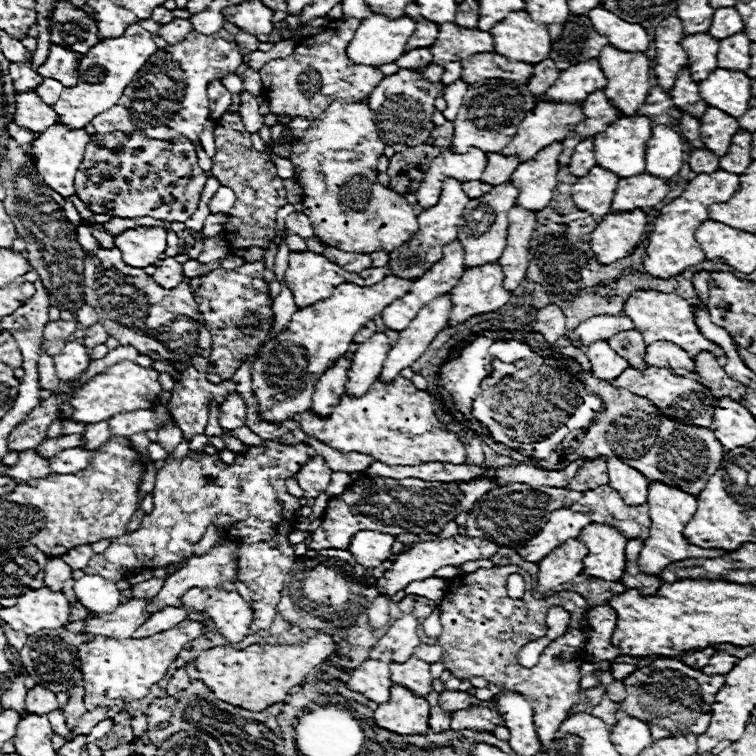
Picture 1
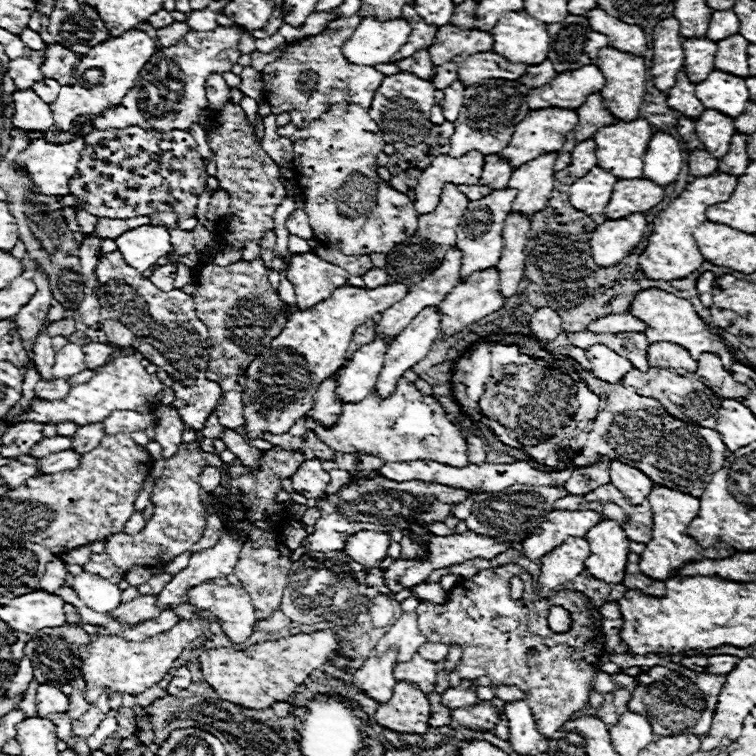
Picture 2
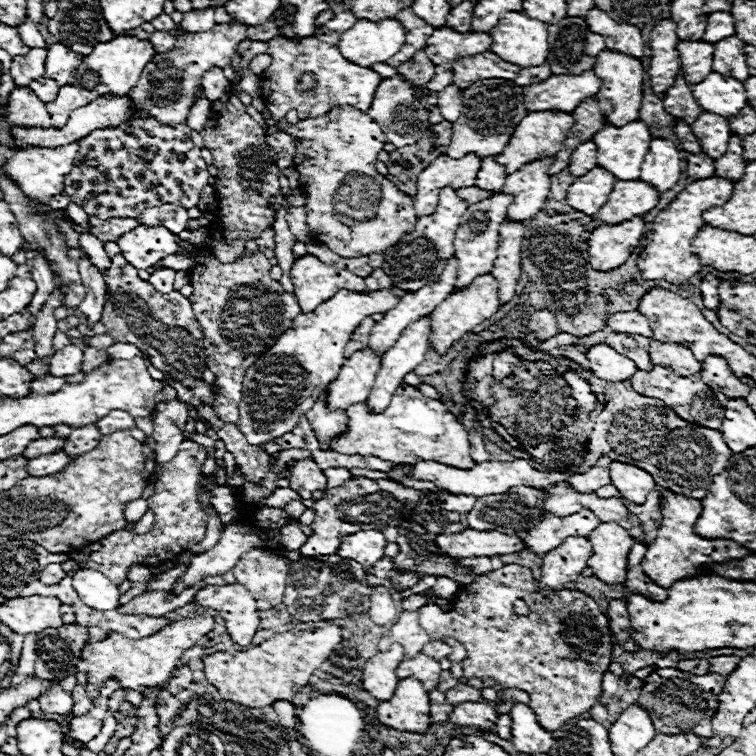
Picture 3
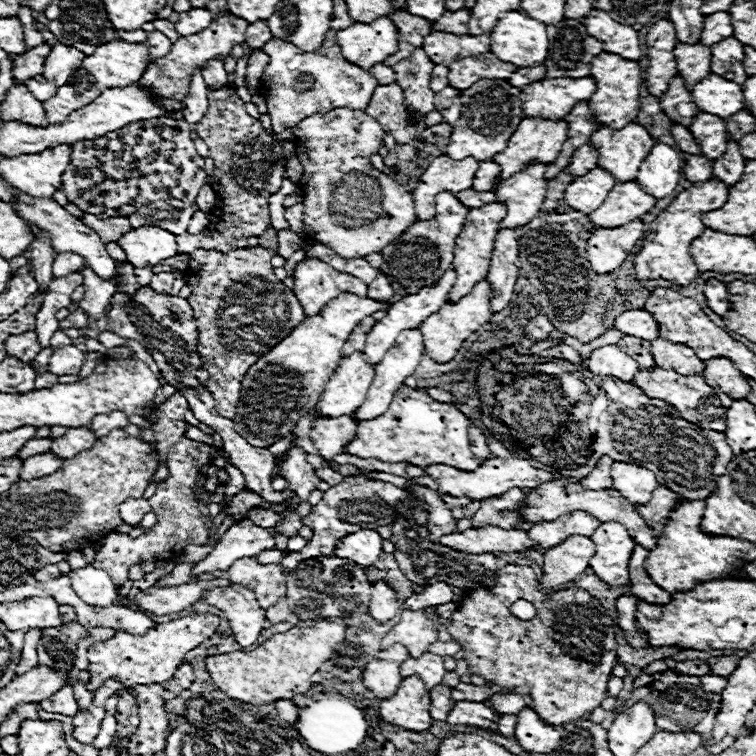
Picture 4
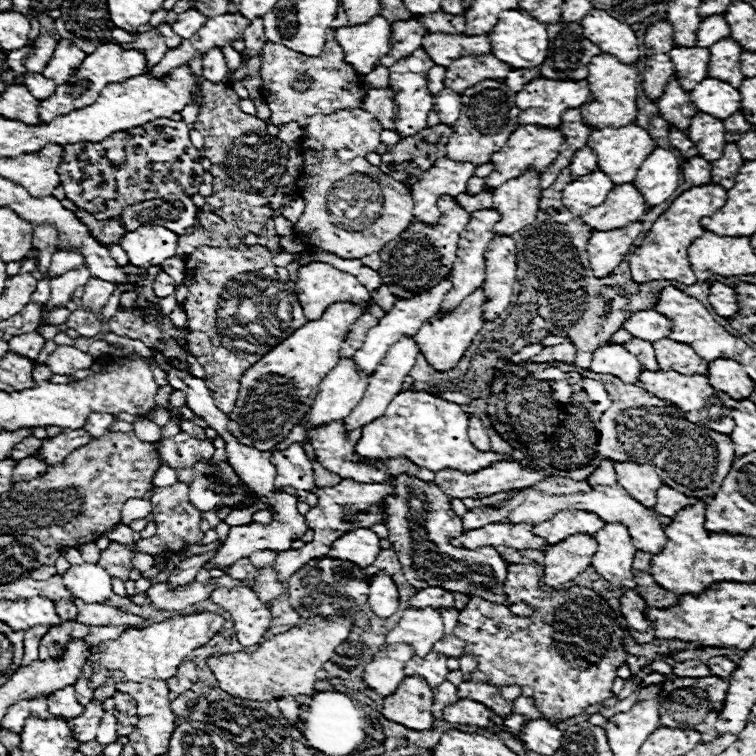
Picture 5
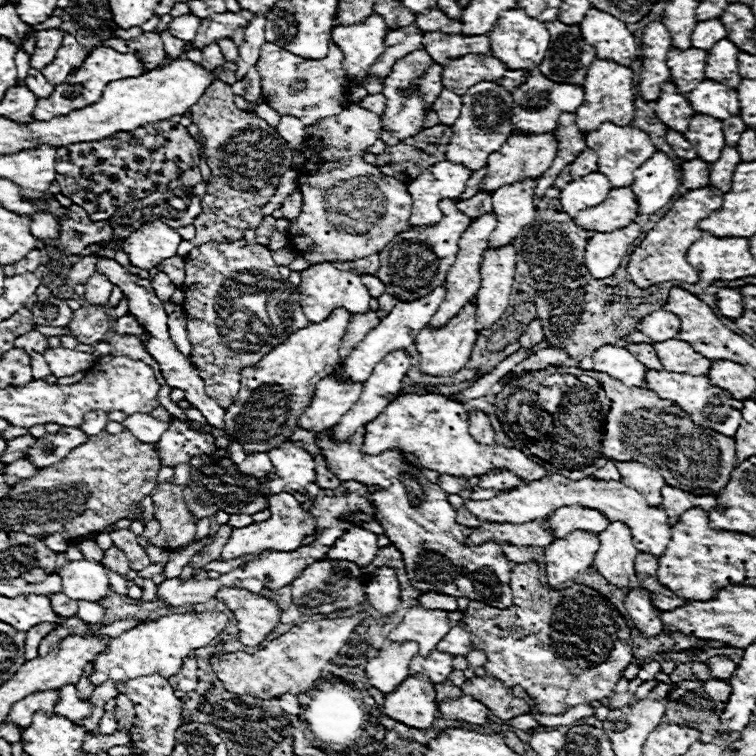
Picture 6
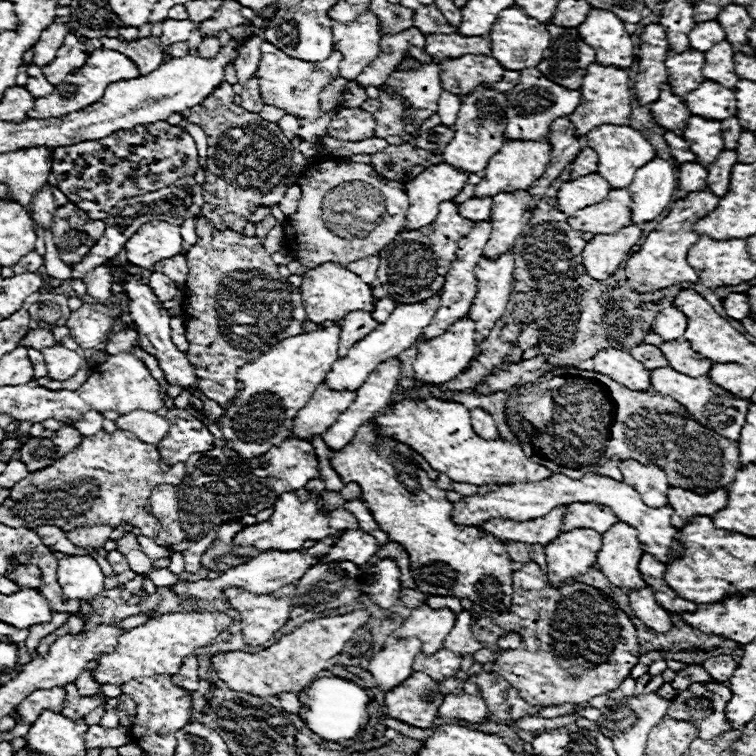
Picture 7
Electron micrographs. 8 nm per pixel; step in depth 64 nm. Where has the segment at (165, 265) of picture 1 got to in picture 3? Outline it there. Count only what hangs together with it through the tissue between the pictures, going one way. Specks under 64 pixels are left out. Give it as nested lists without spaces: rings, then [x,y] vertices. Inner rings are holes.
[[[158,268],[158,270],[154,270],[152,276],[150,276],[150,284],[152,284],[158,292],[168,294],[170,290],[174,290],[174,288],[172,288],[174,276],[176,276],[174,270],[170,270],[170,268]]]

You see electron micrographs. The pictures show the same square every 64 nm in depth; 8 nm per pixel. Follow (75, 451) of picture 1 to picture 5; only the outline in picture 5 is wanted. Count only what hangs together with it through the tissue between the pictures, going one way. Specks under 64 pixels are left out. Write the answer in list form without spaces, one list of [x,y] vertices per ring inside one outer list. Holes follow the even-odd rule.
[[[28,456],[28,458],[20,460],[20,462],[16,462],[12,478],[14,478],[14,482],[20,482],[20,480],[32,480],[32,478],[42,476],[46,470],[48,470],[48,464],[40,462],[40,460],[34,458],[34,456]]]

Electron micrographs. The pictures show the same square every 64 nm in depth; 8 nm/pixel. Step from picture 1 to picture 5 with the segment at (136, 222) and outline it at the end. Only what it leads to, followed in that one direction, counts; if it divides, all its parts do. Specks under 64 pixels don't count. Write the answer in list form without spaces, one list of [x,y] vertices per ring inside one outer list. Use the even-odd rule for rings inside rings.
[[[76,210],[74,212],[74,216],[90,230],[90,234],[94,236],[94,238],[98,238],[98,242],[102,242],[102,244],[118,244],[118,240],[122,238],[122,234],[124,234],[124,230],[122,230],[122,226],[120,226],[120,222],[118,220],[106,220],[106,222],[102,222],[102,220],[96,220],[92,214],[88,214],[86,210]]]

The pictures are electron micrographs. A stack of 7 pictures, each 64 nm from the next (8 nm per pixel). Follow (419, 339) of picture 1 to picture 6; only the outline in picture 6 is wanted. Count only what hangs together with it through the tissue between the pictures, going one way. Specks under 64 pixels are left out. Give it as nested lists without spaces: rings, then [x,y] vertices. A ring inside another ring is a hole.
[[[398,350],[398,352],[388,354],[388,356],[374,368],[374,374],[364,382],[364,386],[362,386],[362,398],[358,398],[358,402],[350,408],[350,412],[346,412],[346,418],[342,418],[342,422],[338,422],[338,426],[332,426],[332,428],[330,428],[330,436],[332,436],[336,442],[348,442],[350,436],[352,436],[360,426],[366,426],[370,420],[374,420],[378,414],[382,414],[384,408],[396,398],[396,392],[398,392],[400,386],[402,386],[402,378],[406,376],[408,366],[410,366],[410,358],[408,358],[406,350]]]

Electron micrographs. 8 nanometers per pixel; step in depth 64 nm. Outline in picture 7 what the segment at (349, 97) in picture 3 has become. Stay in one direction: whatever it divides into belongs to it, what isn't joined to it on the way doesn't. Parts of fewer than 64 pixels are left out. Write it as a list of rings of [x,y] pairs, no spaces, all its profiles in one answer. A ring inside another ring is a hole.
[[[262,42],[260,52],[262,52],[262,58],[260,58],[260,66],[258,66],[258,82],[260,82],[262,102],[282,108],[288,114],[300,114],[304,118],[314,120],[320,110],[318,94],[326,84],[330,84],[340,74],[338,64],[340,64],[342,54],[338,54],[338,50],[334,50],[330,54],[330,58],[312,64],[312,62],[302,62],[302,60],[286,56],[282,50],[272,46],[270,42]]]

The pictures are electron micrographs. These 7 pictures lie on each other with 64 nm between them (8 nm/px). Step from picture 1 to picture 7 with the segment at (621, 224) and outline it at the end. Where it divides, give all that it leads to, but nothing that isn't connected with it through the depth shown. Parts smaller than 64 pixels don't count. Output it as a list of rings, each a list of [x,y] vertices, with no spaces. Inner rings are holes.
[[[626,226],[618,234],[598,234],[582,250],[582,262],[586,272],[596,280],[610,278],[630,248],[638,244],[642,230],[638,226]]]

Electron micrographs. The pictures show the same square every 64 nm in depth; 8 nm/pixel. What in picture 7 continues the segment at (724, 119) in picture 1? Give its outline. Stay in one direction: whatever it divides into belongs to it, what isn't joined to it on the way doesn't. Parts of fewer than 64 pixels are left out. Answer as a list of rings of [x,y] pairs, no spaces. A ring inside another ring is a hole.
[[[690,116],[690,122],[684,130],[684,138],[686,142],[690,142],[690,150],[694,152],[696,162],[702,166],[712,164],[724,150],[720,122],[710,122],[706,118]]]

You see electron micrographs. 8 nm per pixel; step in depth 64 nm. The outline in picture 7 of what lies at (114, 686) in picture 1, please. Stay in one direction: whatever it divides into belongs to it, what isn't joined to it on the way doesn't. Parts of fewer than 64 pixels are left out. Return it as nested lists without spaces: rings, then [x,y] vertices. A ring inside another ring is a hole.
[[[172,612],[156,616],[146,624],[124,632],[118,638],[118,646],[98,658],[98,668],[94,670],[92,678],[98,684],[124,684],[138,676],[176,674],[184,656],[194,654],[194,650],[200,646],[208,646],[230,624],[232,618],[226,612]]]

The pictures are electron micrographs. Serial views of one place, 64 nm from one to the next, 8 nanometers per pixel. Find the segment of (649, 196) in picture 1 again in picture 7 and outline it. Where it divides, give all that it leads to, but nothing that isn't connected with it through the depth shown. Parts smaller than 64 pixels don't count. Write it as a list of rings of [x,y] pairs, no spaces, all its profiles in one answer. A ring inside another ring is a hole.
[[[626,188],[610,190],[610,194],[586,210],[568,218],[568,224],[580,232],[592,234],[614,234],[624,226],[630,226],[630,192]]]

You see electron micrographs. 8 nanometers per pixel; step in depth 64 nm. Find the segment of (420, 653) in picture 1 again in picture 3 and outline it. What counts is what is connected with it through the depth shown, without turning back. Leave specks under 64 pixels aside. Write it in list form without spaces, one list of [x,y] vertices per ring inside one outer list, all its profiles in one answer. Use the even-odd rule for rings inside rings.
[[[428,642],[426,646],[424,646],[424,650],[422,650],[426,656],[430,656],[430,658],[446,658],[446,656],[450,656],[452,654],[452,648],[448,646],[448,644],[444,644],[444,642]]]

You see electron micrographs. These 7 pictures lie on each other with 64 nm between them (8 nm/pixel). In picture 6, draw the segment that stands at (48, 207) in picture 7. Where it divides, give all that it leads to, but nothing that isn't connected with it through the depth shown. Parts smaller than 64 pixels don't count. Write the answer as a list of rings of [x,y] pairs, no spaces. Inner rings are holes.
[[[40,210],[38,214],[34,214],[34,218],[32,218],[32,234],[42,242],[46,242],[48,238],[56,240],[58,238],[58,222],[56,222],[54,214],[46,212],[46,210]]]

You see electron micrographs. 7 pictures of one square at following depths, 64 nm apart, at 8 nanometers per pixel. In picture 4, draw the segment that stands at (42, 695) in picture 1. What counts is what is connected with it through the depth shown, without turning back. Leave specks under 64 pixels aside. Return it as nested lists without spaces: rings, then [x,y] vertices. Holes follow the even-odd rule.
[[[64,686],[62,690],[54,692],[50,698],[42,700],[40,702],[42,710],[46,712],[52,712],[52,714],[64,714],[64,716],[76,716],[80,710],[78,710],[78,702],[74,698],[74,692],[72,692],[72,686]]]

